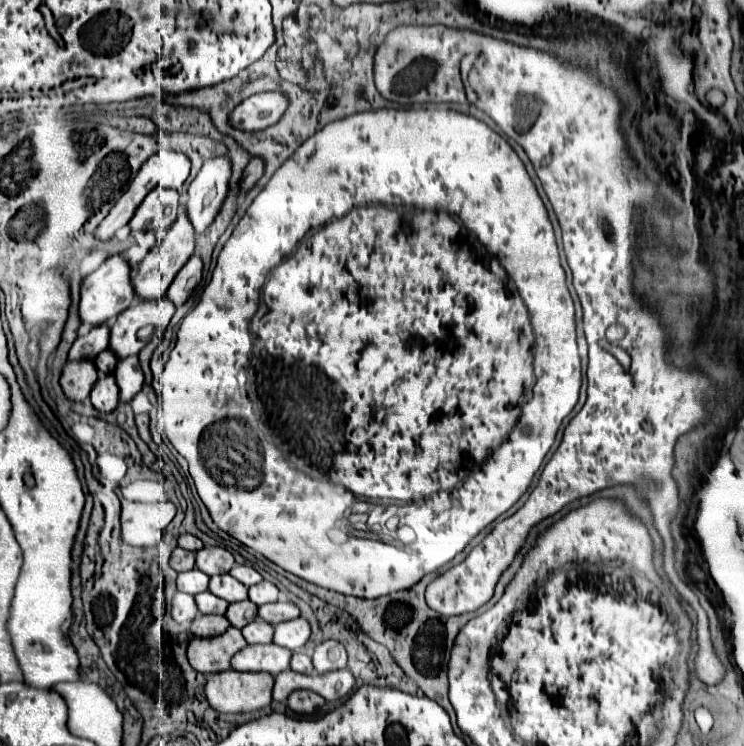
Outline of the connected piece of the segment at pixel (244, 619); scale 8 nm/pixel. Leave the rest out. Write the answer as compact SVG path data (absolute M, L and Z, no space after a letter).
M242 601L242 603L234 603L228 607L226 617L232 621L234 627L242 629L244 625L248 625L252 619L258 617L258 607L252 605L252 601Z

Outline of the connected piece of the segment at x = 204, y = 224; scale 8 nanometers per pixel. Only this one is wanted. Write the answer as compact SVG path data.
M212 157L204 161L202 169L190 183L186 211L196 229L196 235L206 231L216 219L228 195L230 177L232 177L232 161Z

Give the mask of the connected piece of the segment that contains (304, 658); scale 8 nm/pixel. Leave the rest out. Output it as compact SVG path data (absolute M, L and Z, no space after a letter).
M294 653L290 667L292 667L296 673L304 673L304 675L312 675L312 673L314 673L312 659L310 659L308 655L298 655L298 653Z

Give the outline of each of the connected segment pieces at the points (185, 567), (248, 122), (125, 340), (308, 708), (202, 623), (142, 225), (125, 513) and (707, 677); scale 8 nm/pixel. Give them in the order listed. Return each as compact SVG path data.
M176 547L170 559L170 565L180 573L180 571L190 571L196 567L196 553L194 551L186 551L182 547Z
M280 91L258 93L242 101L232 111L232 125L244 131L260 131L280 121L284 111L288 109L288 95Z
M162 297L162 301L140 299L138 303L124 309L124 313L120 313L110 323L112 329L110 349L118 353L120 359L140 353L152 341L154 329L160 325L162 307L168 307L168 321L170 321L176 307L168 297Z
M294 691L290 697L288 697L288 707L296 713L304 713L304 715L312 715L316 713L322 705L326 703L324 697L320 697L318 693L314 691Z
M200 615L190 631L196 635L196 637L210 637L210 635L218 635L218 633L224 633L226 629L230 627L230 621L224 617L224 615Z
M156 187L146 195L144 203L140 203L140 207L136 209L130 227L156 231L166 223L174 223L178 205L180 205L180 193L176 189Z
M120 497L122 501L122 533L130 545L152 547L160 541L164 529L176 515L174 503L136 503Z
M698 623L698 641L700 641L700 651L696 657L696 677L702 679L706 685L716 685L724 679L726 667L714 649L708 623Z

